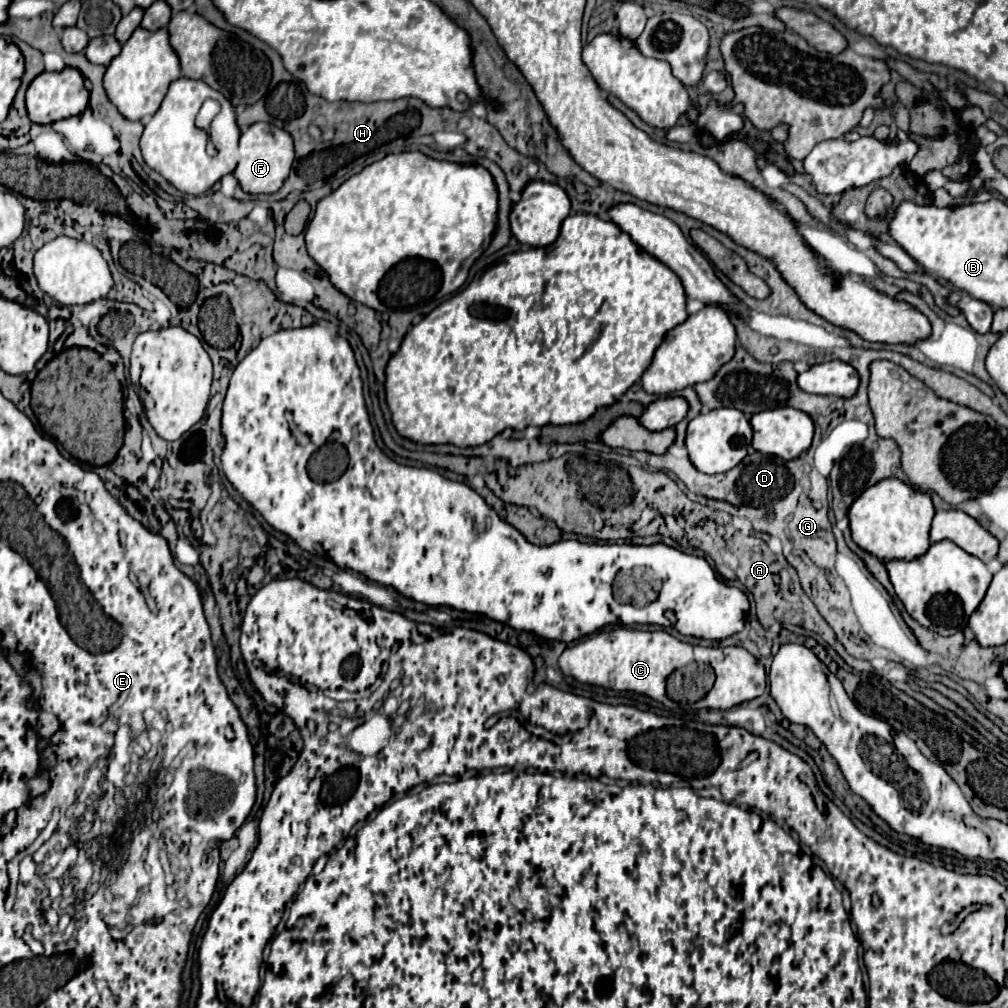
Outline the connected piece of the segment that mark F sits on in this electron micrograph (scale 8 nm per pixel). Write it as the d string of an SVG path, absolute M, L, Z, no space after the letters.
M254 123L240 137L240 163L234 171L246 193L276 193L294 163L294 145L290 133L268 123Z

